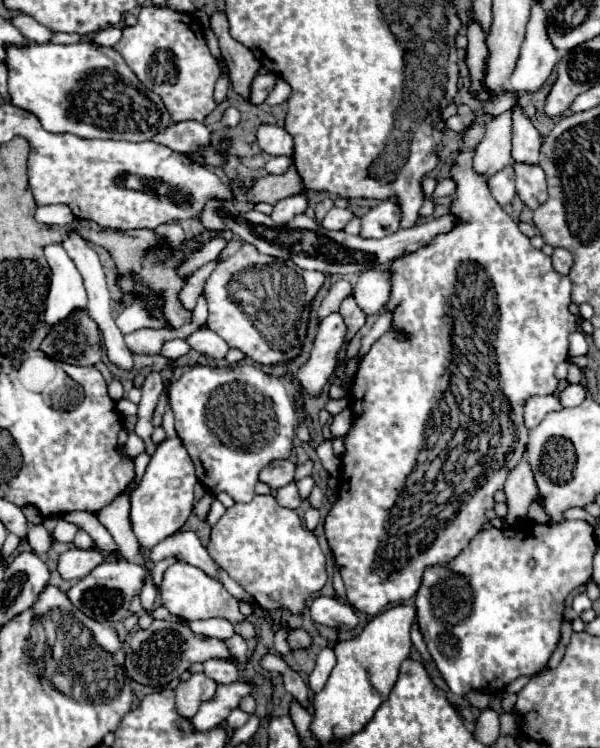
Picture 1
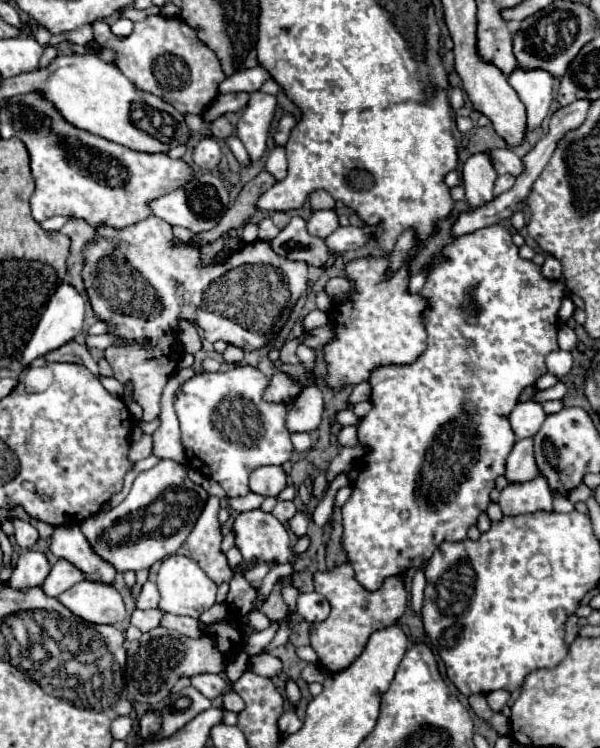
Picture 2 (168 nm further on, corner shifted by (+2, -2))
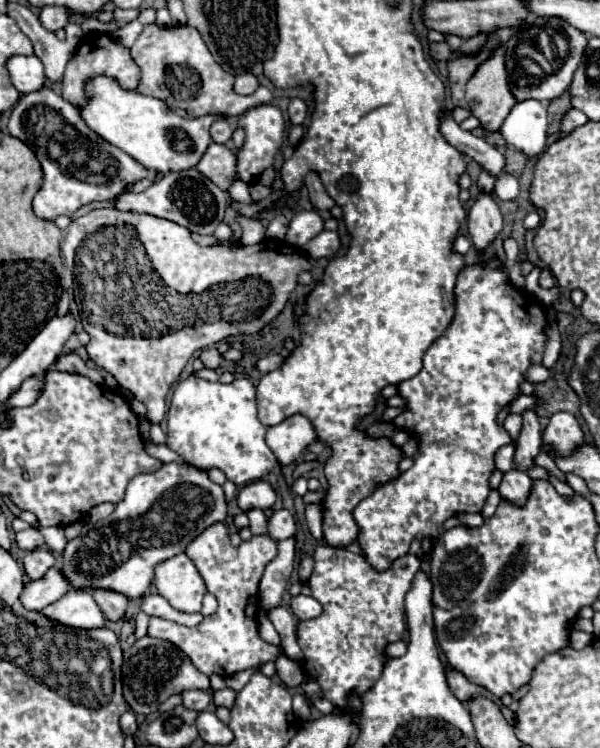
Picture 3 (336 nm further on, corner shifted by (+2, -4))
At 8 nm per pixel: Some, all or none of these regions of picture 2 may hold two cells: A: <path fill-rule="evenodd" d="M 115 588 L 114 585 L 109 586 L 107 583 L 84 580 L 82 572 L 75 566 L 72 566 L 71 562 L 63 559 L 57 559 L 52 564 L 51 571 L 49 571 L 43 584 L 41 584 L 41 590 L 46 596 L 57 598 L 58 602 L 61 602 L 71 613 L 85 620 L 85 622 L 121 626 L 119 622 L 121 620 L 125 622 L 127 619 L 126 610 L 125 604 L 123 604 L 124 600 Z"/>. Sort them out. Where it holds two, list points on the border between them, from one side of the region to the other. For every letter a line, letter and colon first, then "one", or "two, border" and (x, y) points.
A: two, border (83, 580), (75, 583), (56, 597)

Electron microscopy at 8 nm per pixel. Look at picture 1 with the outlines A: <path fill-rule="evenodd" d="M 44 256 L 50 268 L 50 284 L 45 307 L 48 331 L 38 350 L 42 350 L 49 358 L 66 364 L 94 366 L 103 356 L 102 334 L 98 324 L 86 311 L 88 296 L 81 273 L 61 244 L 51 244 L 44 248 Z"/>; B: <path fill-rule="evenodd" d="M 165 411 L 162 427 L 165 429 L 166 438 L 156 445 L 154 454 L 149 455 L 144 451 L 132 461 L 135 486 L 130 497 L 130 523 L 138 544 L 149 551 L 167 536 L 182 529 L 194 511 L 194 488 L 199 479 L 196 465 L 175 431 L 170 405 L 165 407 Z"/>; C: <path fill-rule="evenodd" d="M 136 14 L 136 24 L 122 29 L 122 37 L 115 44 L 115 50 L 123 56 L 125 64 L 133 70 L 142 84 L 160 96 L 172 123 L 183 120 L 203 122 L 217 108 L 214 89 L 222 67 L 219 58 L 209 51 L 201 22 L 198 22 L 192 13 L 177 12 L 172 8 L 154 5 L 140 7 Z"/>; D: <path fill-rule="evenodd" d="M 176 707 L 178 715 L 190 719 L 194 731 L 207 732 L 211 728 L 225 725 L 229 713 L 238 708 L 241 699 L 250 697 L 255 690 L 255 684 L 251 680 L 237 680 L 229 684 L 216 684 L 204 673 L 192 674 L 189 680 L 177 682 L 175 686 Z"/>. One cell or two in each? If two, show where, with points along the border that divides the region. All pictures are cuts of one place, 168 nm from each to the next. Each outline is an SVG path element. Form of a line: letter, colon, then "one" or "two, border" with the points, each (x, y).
A: two, border (85, 308), (77, 308), (57, 323), (47, 327)
B: two, border (150, 455), (142, 478), (134, 490)
C: one
D: two, border (218, 685), (214, 693), (189, 718)

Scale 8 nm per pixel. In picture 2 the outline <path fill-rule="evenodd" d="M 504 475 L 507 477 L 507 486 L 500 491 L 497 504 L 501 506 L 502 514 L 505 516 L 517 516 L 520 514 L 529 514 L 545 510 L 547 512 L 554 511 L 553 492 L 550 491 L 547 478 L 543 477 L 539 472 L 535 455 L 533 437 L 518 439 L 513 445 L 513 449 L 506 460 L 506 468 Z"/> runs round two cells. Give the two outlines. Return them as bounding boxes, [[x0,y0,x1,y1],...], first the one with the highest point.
[[504,437,539,482],[497,473,554,516]]

